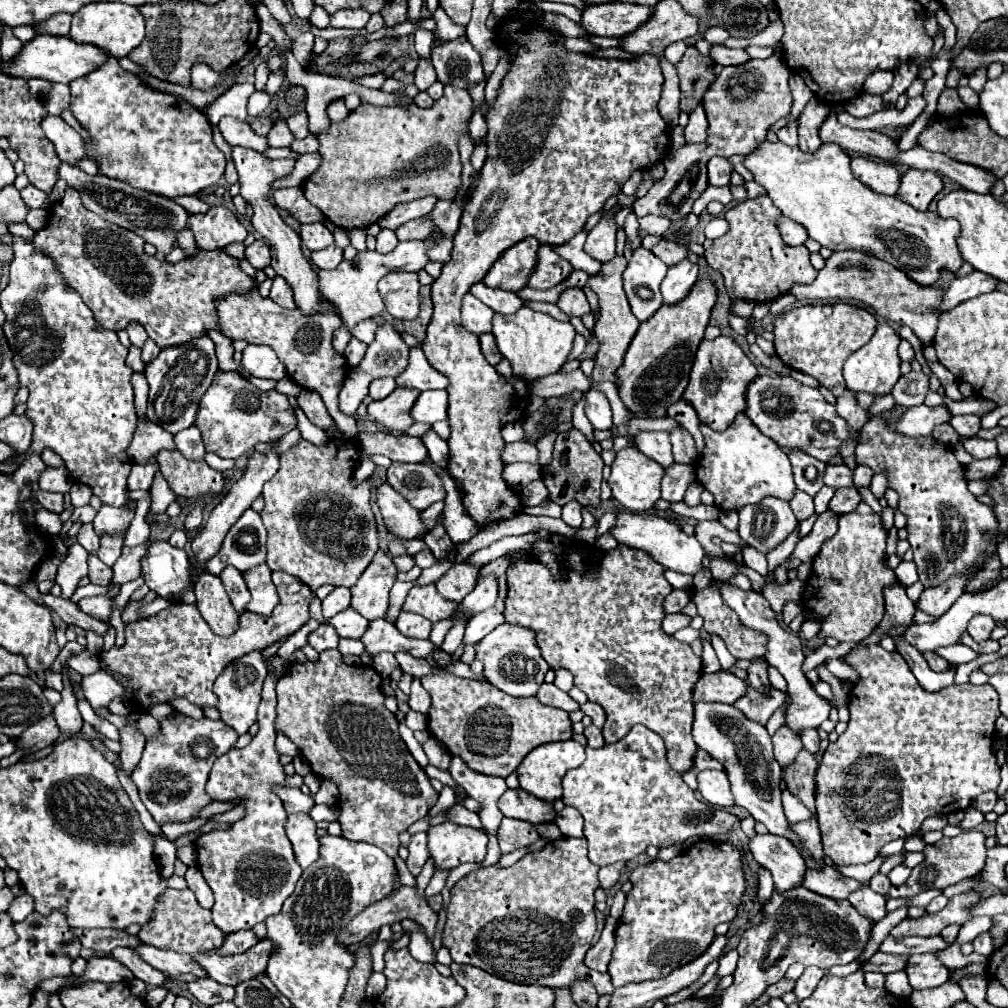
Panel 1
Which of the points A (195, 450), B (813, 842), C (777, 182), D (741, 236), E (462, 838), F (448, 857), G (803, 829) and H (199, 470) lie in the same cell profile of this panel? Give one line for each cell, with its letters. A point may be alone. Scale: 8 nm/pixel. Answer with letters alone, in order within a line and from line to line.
A
B G
C
D
E F
H

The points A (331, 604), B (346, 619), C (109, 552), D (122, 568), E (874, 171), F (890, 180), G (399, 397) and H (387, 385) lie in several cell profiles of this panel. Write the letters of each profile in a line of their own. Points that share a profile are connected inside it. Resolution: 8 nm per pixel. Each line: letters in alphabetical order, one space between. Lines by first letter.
A
B
C
D
E F
G
H

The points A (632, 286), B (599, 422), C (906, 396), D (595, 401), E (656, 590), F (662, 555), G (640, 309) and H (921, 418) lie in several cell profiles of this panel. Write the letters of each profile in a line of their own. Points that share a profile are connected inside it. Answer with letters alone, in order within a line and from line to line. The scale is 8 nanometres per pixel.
A G
B D
C
E
F
H

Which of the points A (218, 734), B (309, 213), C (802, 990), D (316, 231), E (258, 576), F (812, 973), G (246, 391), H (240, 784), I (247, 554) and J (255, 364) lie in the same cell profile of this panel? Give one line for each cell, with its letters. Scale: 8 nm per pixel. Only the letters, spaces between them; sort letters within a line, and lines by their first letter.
A
B
C F
D
E
G
H
I
J

